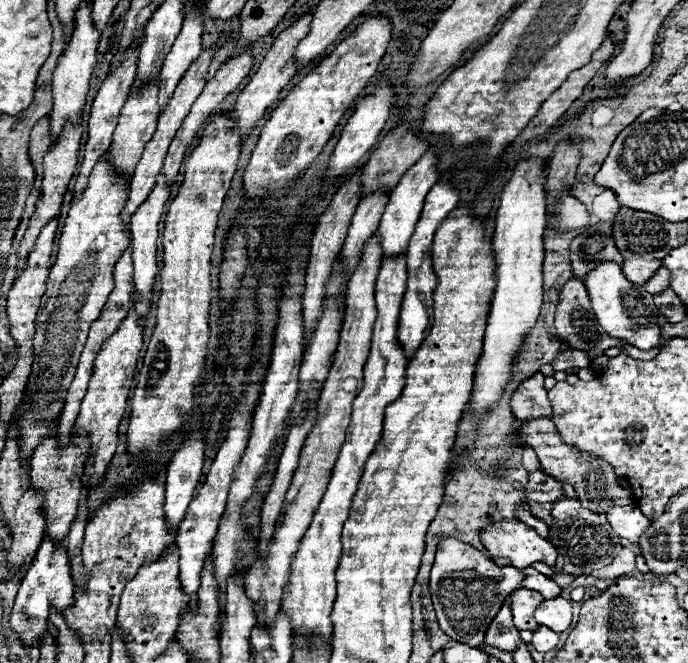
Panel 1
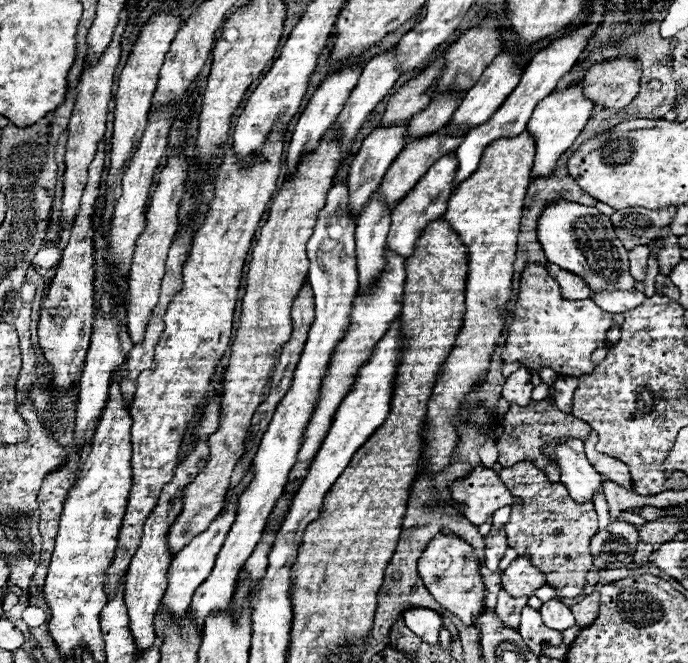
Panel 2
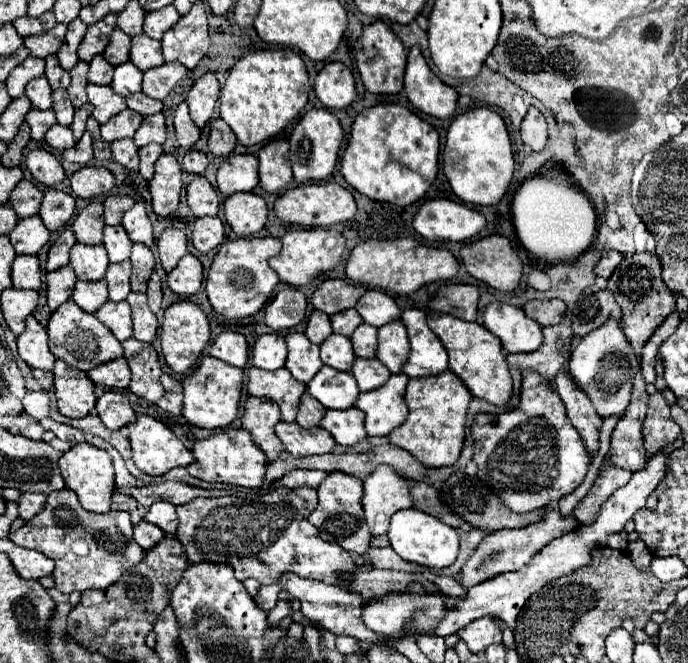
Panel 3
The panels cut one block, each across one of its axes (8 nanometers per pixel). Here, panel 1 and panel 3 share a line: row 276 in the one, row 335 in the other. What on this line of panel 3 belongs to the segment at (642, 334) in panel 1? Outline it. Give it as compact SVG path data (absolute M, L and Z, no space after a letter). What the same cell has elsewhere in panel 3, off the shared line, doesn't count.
M608 320L600 328L580 338L572 348L570 362L568 362L568 370L572 372L580 388L584 388L584 392L590 396L596 412L602 418L618 414L630 404L632 382L638 368L640 368L640 358L616 320Z

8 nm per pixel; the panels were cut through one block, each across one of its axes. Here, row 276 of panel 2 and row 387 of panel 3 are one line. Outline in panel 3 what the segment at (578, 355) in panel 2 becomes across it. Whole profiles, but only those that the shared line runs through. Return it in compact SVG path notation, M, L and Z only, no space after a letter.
M534 370L522 372L520 404L514 410L502 414L476 414L472 438L480 478L514 512L530 512L544 508L550 502L556 504L562 496L574 492L582 484L590 462L582 438L570 424L558 392L552 388L550 380Z

